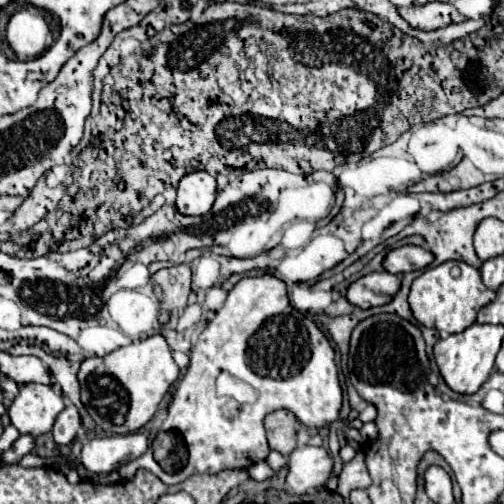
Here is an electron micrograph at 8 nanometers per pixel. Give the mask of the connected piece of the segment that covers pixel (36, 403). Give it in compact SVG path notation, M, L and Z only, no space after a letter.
M30 382L20 386L20 394L14 398L8 412L20 434L40 436L52 430L52 424L64 406L64 396L54 390L54 386Z

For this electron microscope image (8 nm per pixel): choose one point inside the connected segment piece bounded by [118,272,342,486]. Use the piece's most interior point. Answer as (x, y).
(258, 336)

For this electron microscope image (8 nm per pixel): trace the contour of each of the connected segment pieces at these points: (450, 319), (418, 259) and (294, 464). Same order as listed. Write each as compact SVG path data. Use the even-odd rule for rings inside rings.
M444 262L436 268L428 268L422 276L412 282L408 304L414 318L426 326L440 332L456 334L466 330L476 322L476 314L482 306L490 304L496 298L494 290L488 290L480 278L480 272L466 262Z
M402 246L384 258L384 268L392 274L406 274L430 266L434 254L422 246Z
M302 446L288 456L286 490L294 494L306 494L320 488L330 478L334 468L332 458L320 446Z

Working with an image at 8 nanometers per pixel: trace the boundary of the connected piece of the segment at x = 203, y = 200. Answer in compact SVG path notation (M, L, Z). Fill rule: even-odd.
M198 170L198 172L186 174L180 180L176 208L182 214L202 216L210 210L208 200L214 200L214 196L216 196L216 178L206 170Z

